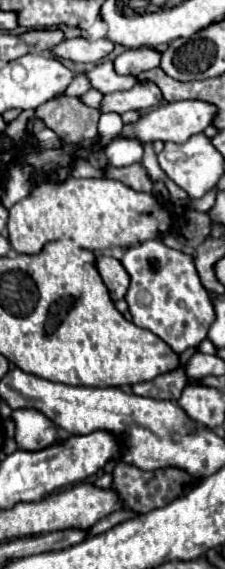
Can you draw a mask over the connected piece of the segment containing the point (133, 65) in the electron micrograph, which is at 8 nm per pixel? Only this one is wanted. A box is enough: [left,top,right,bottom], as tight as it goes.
[113,48,159,76]

